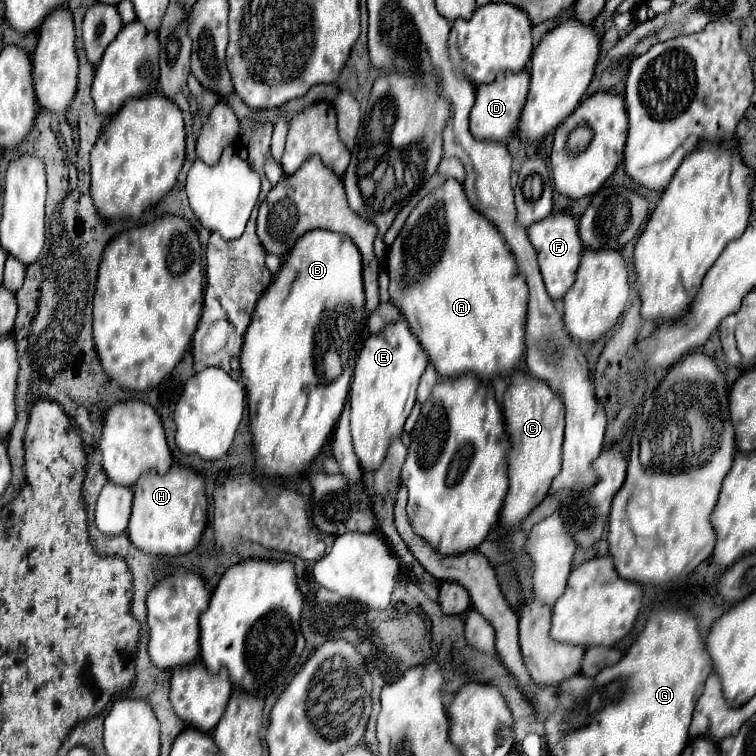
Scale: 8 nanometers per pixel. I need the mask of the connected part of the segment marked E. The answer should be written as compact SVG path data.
M404 317L388 325L382 333L370 335L366 339L354 369L354 381L350 391L350 425L354 449L362 469L376 471L382 465L394 437L402 435L404 423L416 401L419 379L428 363L427 354L408 329L408 321L404 321Z

